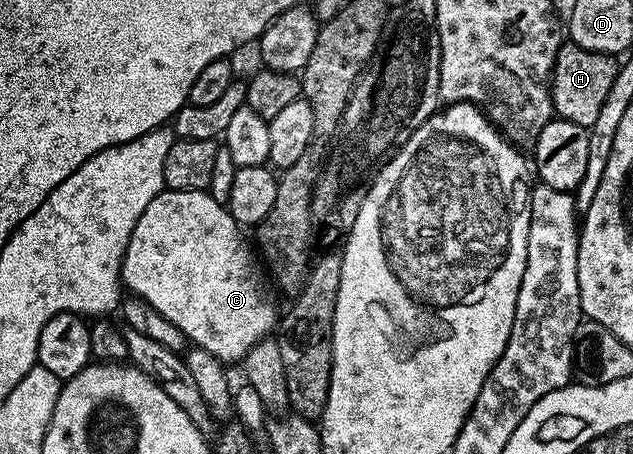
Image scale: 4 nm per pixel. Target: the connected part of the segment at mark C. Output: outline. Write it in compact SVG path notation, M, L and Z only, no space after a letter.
M164 188L153 203L145 207L141 219L137 219L137 227L133 227L129 247L125 247L123 256L122 288L149 303L153 311L165 315L165 319L181 330L194 348L209 351L209 355L224 363L242 362L243 356L277 325L277 313L275 317L270 299L263 294L263 281L255 266L256 254L249 241L247 246L243 233L226 204L218 202L207 191Z

